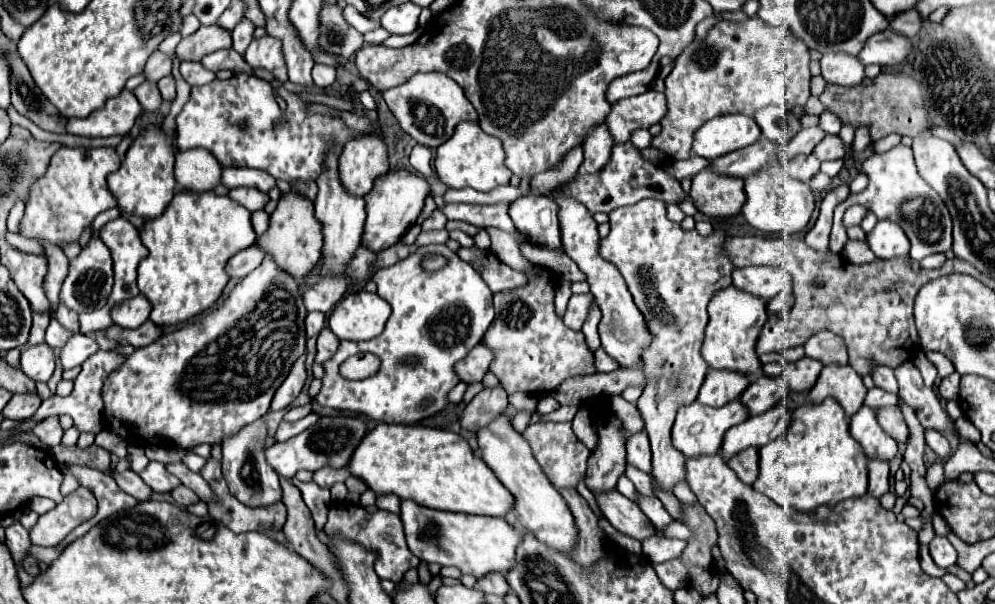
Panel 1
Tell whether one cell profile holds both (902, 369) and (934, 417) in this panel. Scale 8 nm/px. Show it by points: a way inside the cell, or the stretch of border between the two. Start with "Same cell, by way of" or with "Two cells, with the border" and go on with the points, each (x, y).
Same cell, by way of (915, 392), (937, 416)

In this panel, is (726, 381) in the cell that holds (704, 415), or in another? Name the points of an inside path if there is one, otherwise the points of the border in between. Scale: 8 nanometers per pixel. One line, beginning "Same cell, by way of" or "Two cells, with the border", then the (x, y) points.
Two cells, with the border (697, 401), (701, 404), (704, 404), (705, 406), (720, 408), (721, 406), (724, 406), (725, 404), (732, 402), (733, 400), (740, 399)

